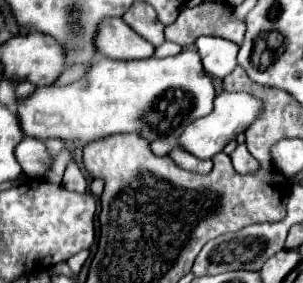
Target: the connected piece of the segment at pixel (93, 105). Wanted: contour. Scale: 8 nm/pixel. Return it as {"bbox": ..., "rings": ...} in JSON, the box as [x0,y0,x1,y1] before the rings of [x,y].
{"bbox":[16,50,214,144],"rings":[[[182,50],[170,58],[140,58],[138,62],[114,62],[110,58],[98,58],[86,76],[74,84],[58,86],[40,86],[30,96],[18,100],[16,116],[20,122],[20,130],[28,138],[38,140],[64,140],[64,142],[80,142],[88,144],[94,140],[102,140],[110,134],[138,134],[146,140],[166,140],[176,144],[178,134],[194,122],[196,118],[206,116],[212,110],[214,102],[214,86],[210,76],[204,72],[200,56],[196,50]]]}

